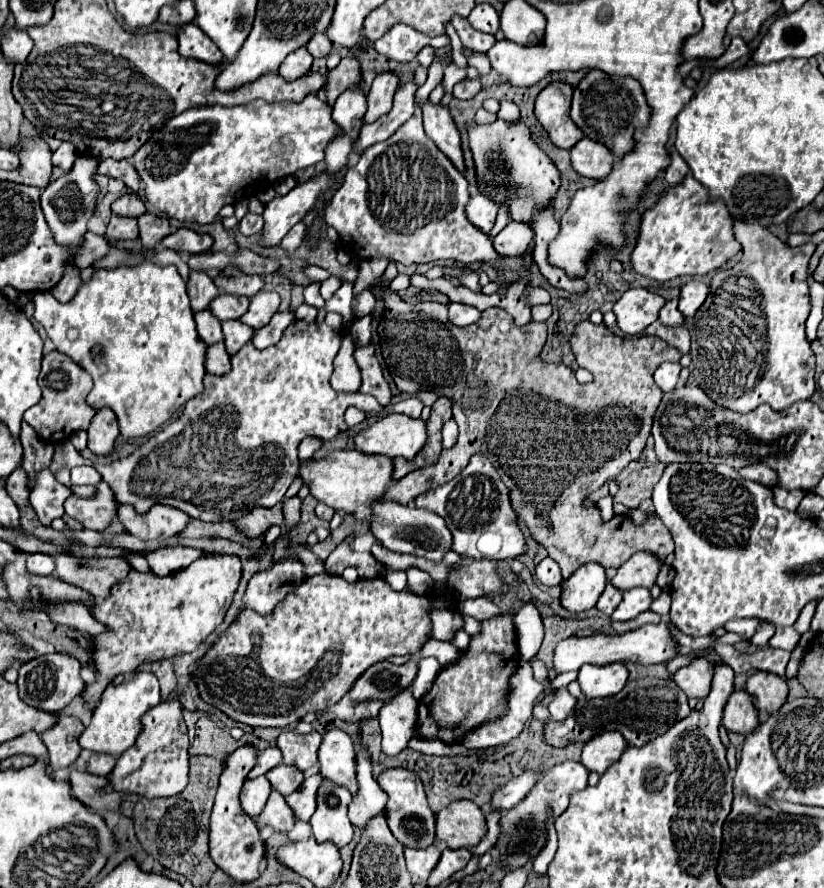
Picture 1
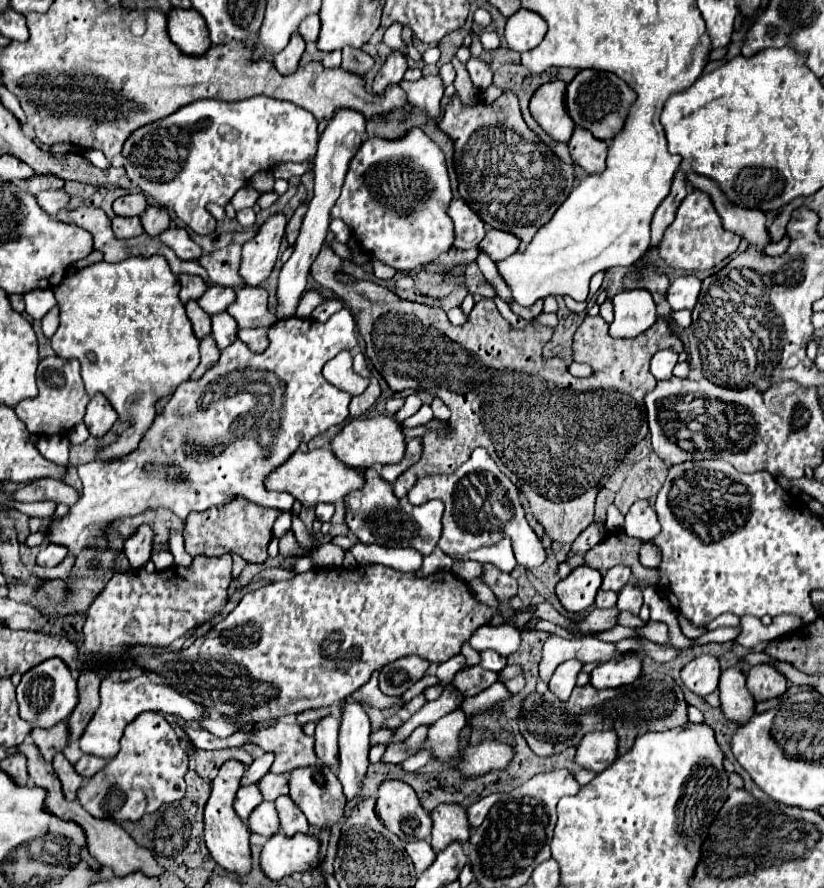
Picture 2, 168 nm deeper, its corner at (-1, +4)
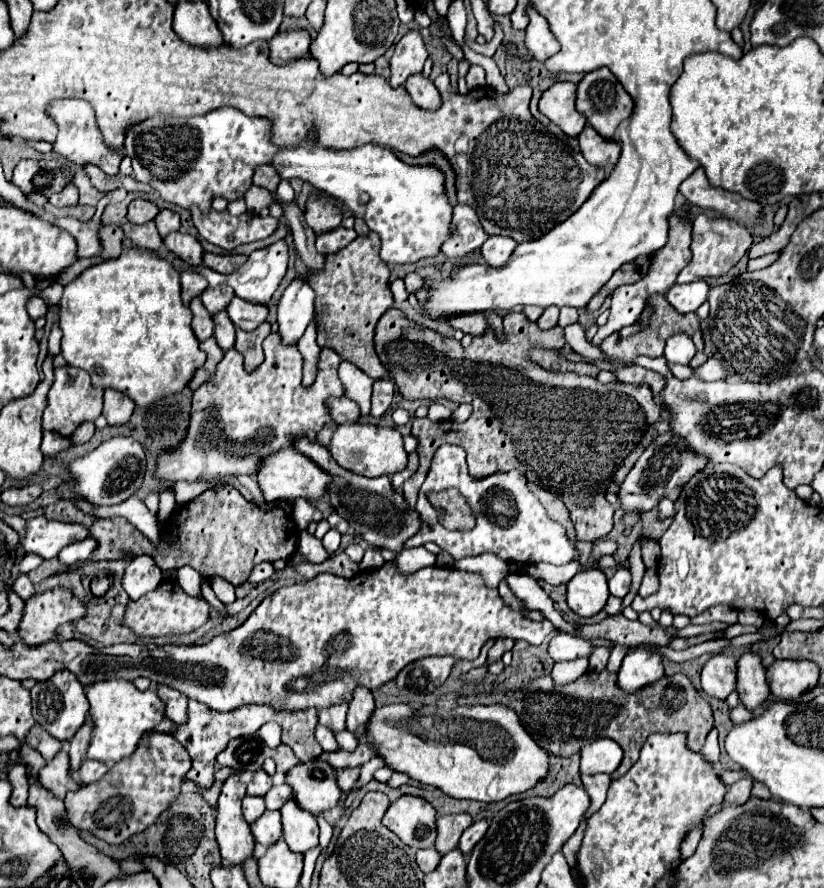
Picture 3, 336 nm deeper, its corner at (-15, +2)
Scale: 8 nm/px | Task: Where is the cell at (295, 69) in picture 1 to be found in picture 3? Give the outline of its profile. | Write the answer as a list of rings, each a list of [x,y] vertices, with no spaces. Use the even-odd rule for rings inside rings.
[[[306,30],[276,34],[270,40],[270,56],[274,64],[286,66],[310,52],[310,34]]]

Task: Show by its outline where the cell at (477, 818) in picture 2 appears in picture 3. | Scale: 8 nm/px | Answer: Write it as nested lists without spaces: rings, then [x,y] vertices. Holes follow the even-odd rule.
[[[482,818],[482,820],[476,820],[470,828],[466,828],[464,834],[462,834],[462,838],[460,838],[460,844],[458,844],[460,850],[464,854],[468,854],[476,846],[476,842],[486,834],[488,826],[490,826],[490,820],[488,818]]]

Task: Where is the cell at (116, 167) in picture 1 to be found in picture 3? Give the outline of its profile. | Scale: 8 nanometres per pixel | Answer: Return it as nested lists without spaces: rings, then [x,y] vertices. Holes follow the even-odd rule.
[[[84,164],[82,168],[88,174],[92,186],[98,188],[98,190],[102,190],[102,192],[110,192],[114,188],[126,188],[128,192],[144,192],[144,188],[146,188],[144,184],[136,182],[132,176],[122,176],[122,174],[108,176],[100,168],[96,168],[94,164]]]

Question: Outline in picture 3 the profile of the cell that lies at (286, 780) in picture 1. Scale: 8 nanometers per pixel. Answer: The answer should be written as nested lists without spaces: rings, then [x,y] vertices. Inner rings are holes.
[[[284,782],[284,784],[278,784],[278,786],[272,786],[268,790],[268,794],[264,796],[266,800],[266,808],[268,810],[280,810],[284,806],[286,800],[290,800],[294,794],[292,794],[292,788]]]

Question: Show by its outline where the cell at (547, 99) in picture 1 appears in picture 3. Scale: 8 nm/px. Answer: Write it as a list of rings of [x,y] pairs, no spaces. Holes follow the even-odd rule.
[[[556,82],[540,98],[540,112],[570,138],[576,138],[586,126],[586,118],[574,106],[574,98],[576,84],[572,82]]]

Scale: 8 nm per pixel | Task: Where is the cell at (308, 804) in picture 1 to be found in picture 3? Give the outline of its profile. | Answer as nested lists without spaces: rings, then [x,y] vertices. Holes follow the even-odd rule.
[[[288,800],[282,808],[282,828],[284,828],[284,842],[294,852],[306,852],[318,846],[318,822],[316,816],[304,812],[294,800]]]

